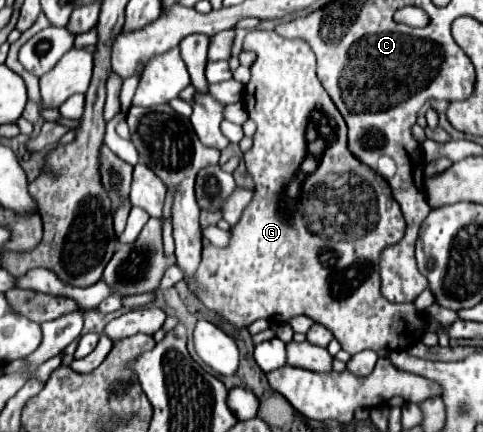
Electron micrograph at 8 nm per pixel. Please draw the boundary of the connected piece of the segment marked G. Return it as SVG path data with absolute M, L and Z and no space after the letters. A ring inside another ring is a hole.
M251 30L242 45L242 51L252 51L257 54L257 58L261 58L263 64L253 64L251 66L251 80L249 84L245 86L245 106L247 106L247 112L249 112L249 118L255 120L257 124L257 132L255 132L255 138L253 138L253 148L249 152L245 152L243 160L245 160L245 166L247 166L247 172L251 174L253 182L255 182L255 194L253 194L253 200L249 202L249 206L243 210L239 222L235 226L231 226L229 230L229 244L225 248L219 248L219 246L205 246L203 248L203 260L201 260L201 266L197 270L197 282L201 284L203 288L203 294L199 296L199 300L219 312L225 320L229 320L231 324L235 326L249 326L251 322L259 320L259 318L265 318L269 322L289 322L293 316L297 314L305 314L309 316L313 322L319 322L323 324L327 330L333 332L335 340L341 344L341 348L345 352L349 352L351 356L361 352L361 350L381 350L381 348L387 348L387 350L407 350L409 346L417 344L425 332L425 314L417 314L415 306L413 304L403 304L403 306L397 306L397 304L391 304L387 302L381 292L379 292L379 252L385 248L385 246L391 246L391 244L397 244L403 234L405 234L405 220L403 220L403 214L399 210L399 204L395 202L395 198L391 196L391 188L387 184L385 178L381 178L377 172L373 172L369 166L361 164L347 148L347 124L343 120L343 116L339 114L339 110L335 108L333 100L329 98L329 94L325 92L323 84L317 80L316 74L316 57L313 56L313 50L309 48L309 44L305 44L305 40L289 40L291 36L293 38L301 36L295 36L297 30L287 30L287 36L279 36L273 30ZM313 126L313 140L309 140L309 134L307 134L307 128ZM313 142L321 142L321 146L325 146L325 150L321 152L319 160L317 160L317 170L313 174L303 174L301 172L301 164L303 160L309 156L309 146ZM343 190L347 190L347 208L339 208L341 204L335 202L331 206L329 200L331 200L331 194L335 196L335 200L343 200L339 198L343 194Z

